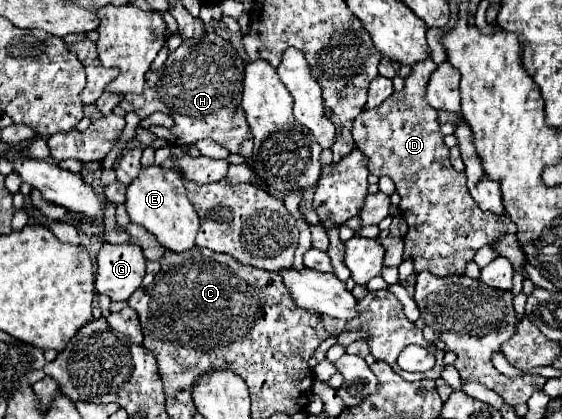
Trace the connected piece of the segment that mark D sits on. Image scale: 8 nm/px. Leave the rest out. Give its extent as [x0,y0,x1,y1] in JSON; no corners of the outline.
[352,57,518,277]

